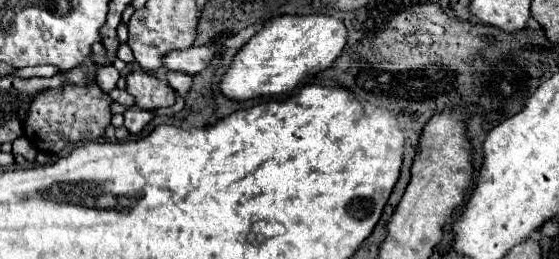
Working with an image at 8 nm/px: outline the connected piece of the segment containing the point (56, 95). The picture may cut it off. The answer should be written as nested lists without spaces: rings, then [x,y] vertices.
[[[96,82],[88,86],[62,86],[60,90],[46,90],[46,94],[38,94],[30,106],[24,136],[28,142],[46,154],[58,154],[68,144],[76,142],[96,142],[104,136],[104,128],[110,124],[110,104],[112,98],[98,88]]]

